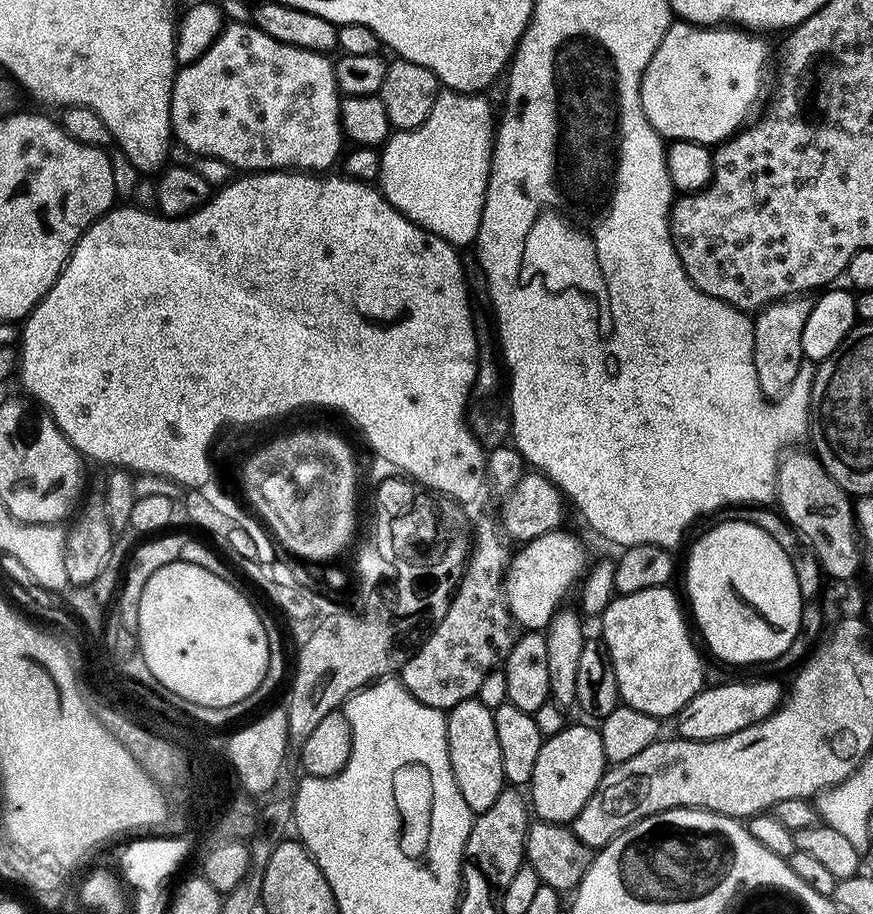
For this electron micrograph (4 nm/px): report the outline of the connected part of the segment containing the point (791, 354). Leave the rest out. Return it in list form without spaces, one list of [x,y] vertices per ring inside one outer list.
[[[807,295],[790,296],[786,300],[775,300],[755,313],[752,333],[754,350],[752,361],[758,374],[762,394],[769,398],[779,398],[784,391],[796,383],[798,370],[805,363],[802,350],[802,329],[806,318],[810,318],[813,301]]]

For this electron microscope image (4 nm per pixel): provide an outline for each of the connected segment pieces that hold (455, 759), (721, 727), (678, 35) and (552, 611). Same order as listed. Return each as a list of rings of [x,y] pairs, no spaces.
[[[477,698],[458,702],[447,713],[448,753],[454,782],[466,798],[466,806],[474,814],[490,810],[498,802],[498,794],[506,790],[504,771],[502,770],[502,750],[498,750],[498,734],[494,730],[493,709],[487,708]]]
[[[758,680],[746,684],[716,684],[701,688],[699,696],[690,698],[680,712],[675,713],[675,735],[682,740],[721,740],[746,726],[762,722],[783,703],[784,689],[774,680]]]
[[[677,19],[666,30],[658,50],[650,58],[640,83],[642,110],[650,126],[665,141],[690,142],[719,146],[731,140],[749,123],[748,115],[760,100],[764,88],[764,71],[768,68],[768,44],[763,35],[753,34],[739,26],[705,26]]]
[[[565,530],[547,532],[515,549],[502,577],[502,591],[508,601],[508,612],[513,621],[524,630],[547,629],[561,611],[564,599],[572,587],[585,575],[590,559],[584,553],[580,540]]]

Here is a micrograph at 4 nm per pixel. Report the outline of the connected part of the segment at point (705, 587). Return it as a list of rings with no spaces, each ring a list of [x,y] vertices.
[[[743,518],[724,520],[693,542],[688,552],[688,600],[692,603],[691,619],[694,624],[696,619],[701,638],[718,659],[728,664],[775,662],[800,632],[806,603],[786,550],[766,530],[758,530],[758,526]]]

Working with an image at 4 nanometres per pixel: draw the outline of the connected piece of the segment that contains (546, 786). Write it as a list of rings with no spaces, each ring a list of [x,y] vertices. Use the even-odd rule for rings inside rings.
[[[572,724],[553,736],[549,735],[534,761],[534,774],[530,785],[531,811],[546,823],[571,825],[573,818],[586,806],[586,802],[590,802],[590,794],[598,790],[598,782],[604,777],[605,771],[606,761],[599,727]]]

